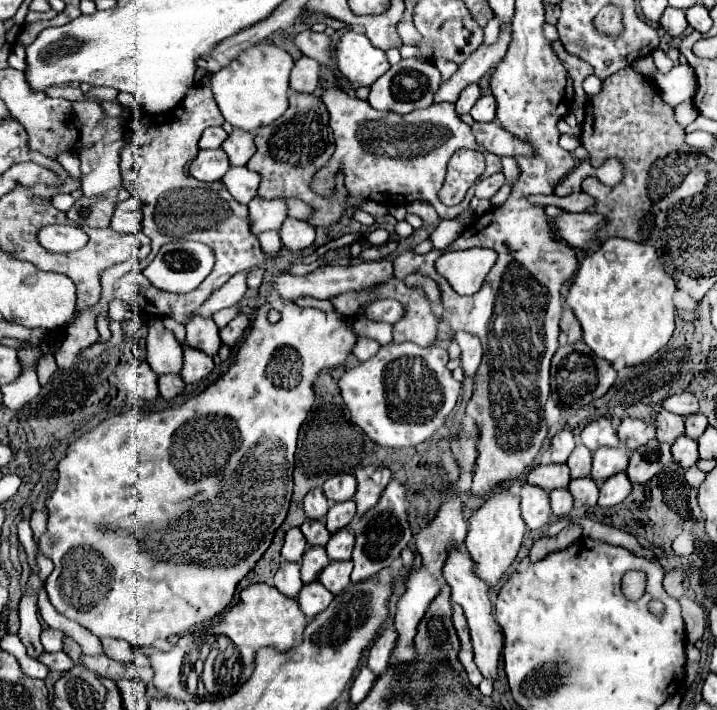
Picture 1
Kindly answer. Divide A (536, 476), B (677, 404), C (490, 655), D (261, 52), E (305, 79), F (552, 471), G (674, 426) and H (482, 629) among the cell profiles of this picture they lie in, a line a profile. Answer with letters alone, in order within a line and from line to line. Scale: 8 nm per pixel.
A F
B
C H
D
E
G

